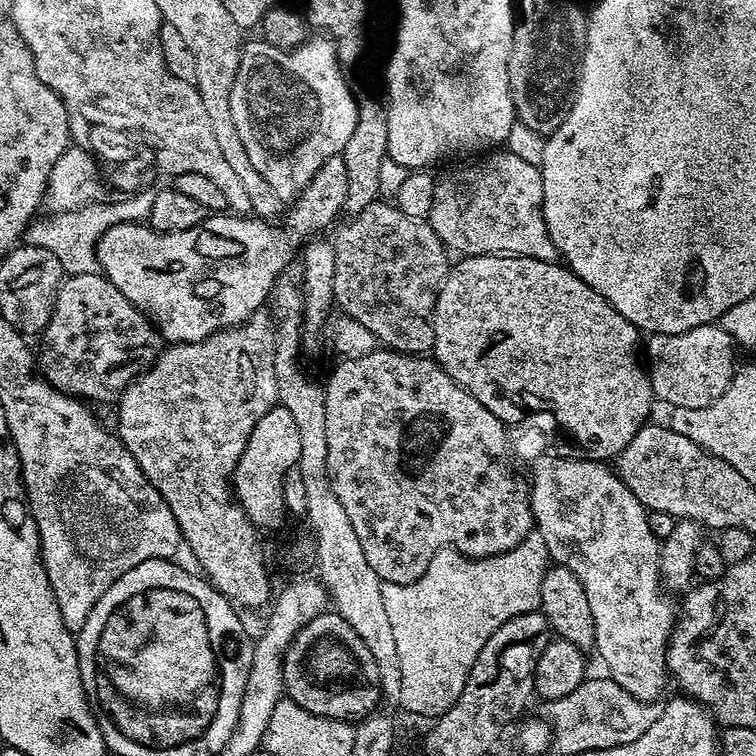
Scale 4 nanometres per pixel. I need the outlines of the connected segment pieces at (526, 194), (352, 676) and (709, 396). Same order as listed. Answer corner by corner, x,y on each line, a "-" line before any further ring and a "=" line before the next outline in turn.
492,150
473,160
476,160
473,164
464,164
461,168
452,168
436,176
434,206
430,206
426,219
444,247
453,253
460,252
456,254
461,257
525,256
555,261
558,253
544,221
544,195
539,167
507,150
=
325,610
297,632
284,653
284,690
293,704
310,710
310,714
331,720
359,722
377,711
382,693
375,683
374,657
366,650
366,642
350,630
335,610
=
719,323
694,326
694,330
686,330
682,334
662,334
661,332
649,335
646,340
646,364
648,381
652,383
652,395
657,401
668,404
669,409
676,407
702,407
718,398
728,389
732,375
738,365
736,358
737,345
730,333

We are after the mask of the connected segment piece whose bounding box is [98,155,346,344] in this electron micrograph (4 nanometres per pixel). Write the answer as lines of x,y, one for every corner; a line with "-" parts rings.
338,155
334,158
330,158
320,167
318,174
314,174
314,178
306,186
306,190
302,190
302,194
296,197
294,203
291,205
291,208
293,207
292,217
289,218
288,224
292,229
289,230
288,236
284,232
279,232
274,226
275,223
259,218
249,218
244,214
212,214
204,219
198,226
194,226
190,230
182,230
181,232
158,232
155,228
144,222
116,224
100,240
98,268
103,275
108,277
108,281
111,282
139,312
143,312
144,315
156,325
161,337
163,337
168,344
202,342
206,338
213,336
215,332
221,332
224,328
239,328
240,325
246,323
256,312
261,311
261,309
265,307
266,301
271,297
272,289
276,287
278,281
281,279
282,273
280,273
280,271
292,260
292,244
297,244
297,246
303,245
309,238
323,233
320,232
323,228
330,227
332,223
335,225
337,221
341,219
341,217
339,218
340,212
343,213
345,211
345,202
346,162
344,161
343,155

